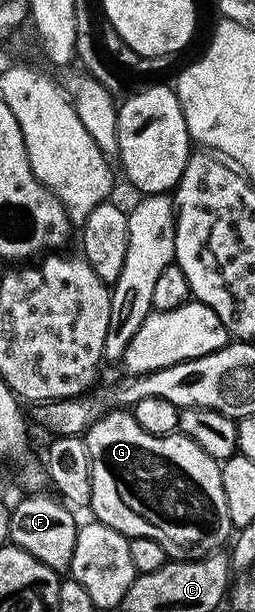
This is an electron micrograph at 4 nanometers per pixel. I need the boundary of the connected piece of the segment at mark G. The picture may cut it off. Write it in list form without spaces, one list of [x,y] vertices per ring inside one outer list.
[[[111,410],[86,429],[84,439],[92,474],[92,498],[88,508],[94,511],[93,519],[97,523],[112,526],[112,530],[128,538],[152,538],[164,546],[167,557],[176,560],[201,560],[203,556],[219,551],[222,543],[231,539],[232,525],[228,518],[228,501],[224,499],[222,465],[204,454],[192,438],[183,434],[154,436],[142,429],[129,411]]]

